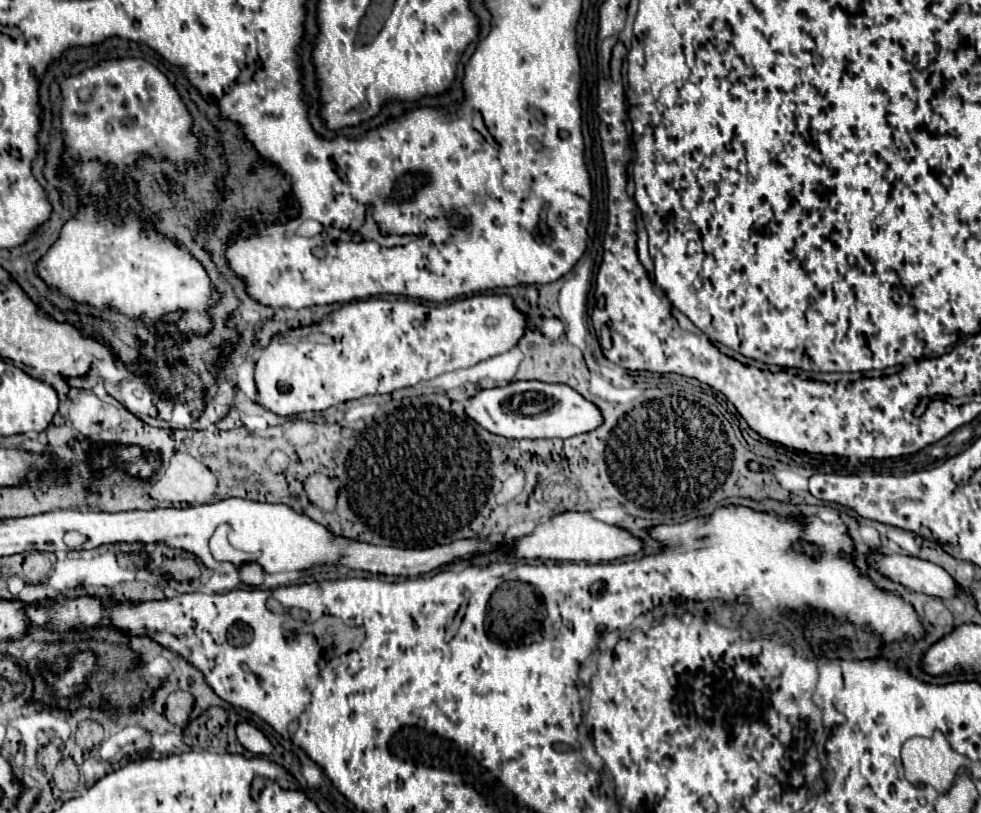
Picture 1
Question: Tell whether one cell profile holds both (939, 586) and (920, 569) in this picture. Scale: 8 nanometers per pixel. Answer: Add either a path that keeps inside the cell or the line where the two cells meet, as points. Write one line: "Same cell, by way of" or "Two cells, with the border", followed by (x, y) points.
Same cell, by way of (931, 575)

